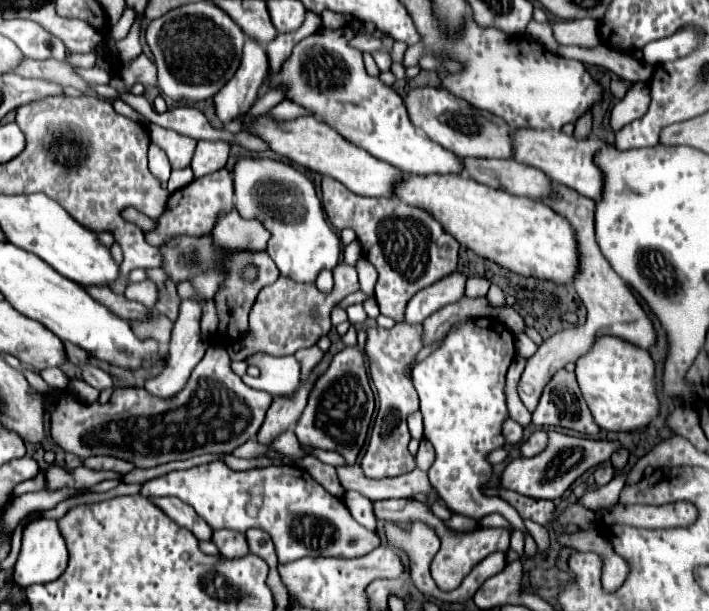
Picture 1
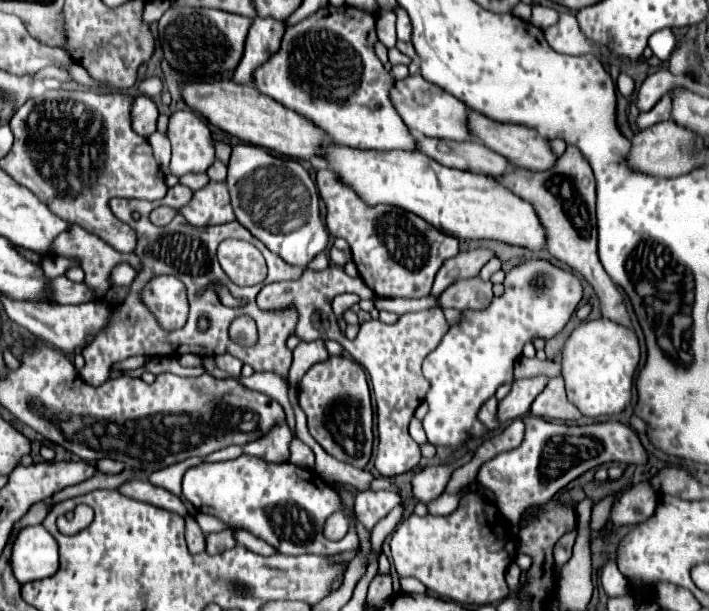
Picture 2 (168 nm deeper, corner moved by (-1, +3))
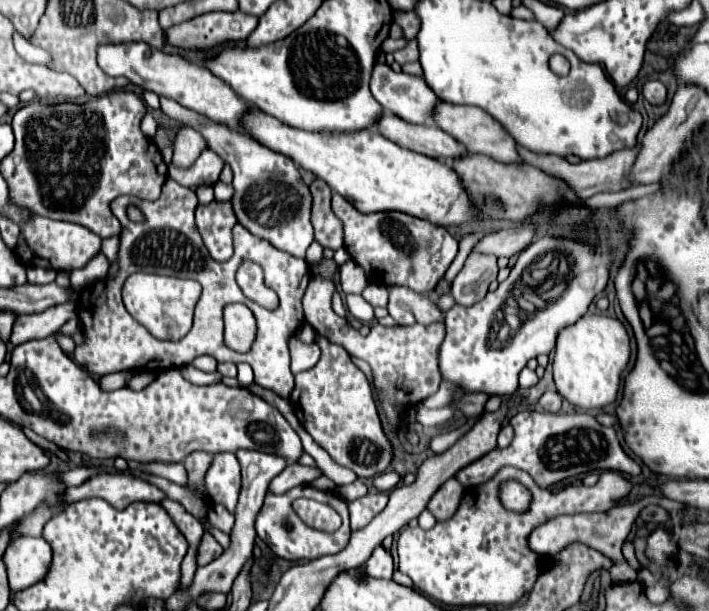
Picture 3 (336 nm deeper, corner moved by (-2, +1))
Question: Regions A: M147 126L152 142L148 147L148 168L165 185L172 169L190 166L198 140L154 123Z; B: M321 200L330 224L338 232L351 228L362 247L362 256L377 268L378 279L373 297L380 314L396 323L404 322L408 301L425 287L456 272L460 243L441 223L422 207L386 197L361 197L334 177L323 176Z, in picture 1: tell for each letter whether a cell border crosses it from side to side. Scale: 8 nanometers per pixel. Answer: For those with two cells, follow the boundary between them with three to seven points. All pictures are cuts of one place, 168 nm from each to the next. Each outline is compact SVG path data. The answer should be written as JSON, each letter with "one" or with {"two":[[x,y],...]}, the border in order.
{"A":{"two":[[152,142],[165,153],[172,168]]},"B":"one"}

